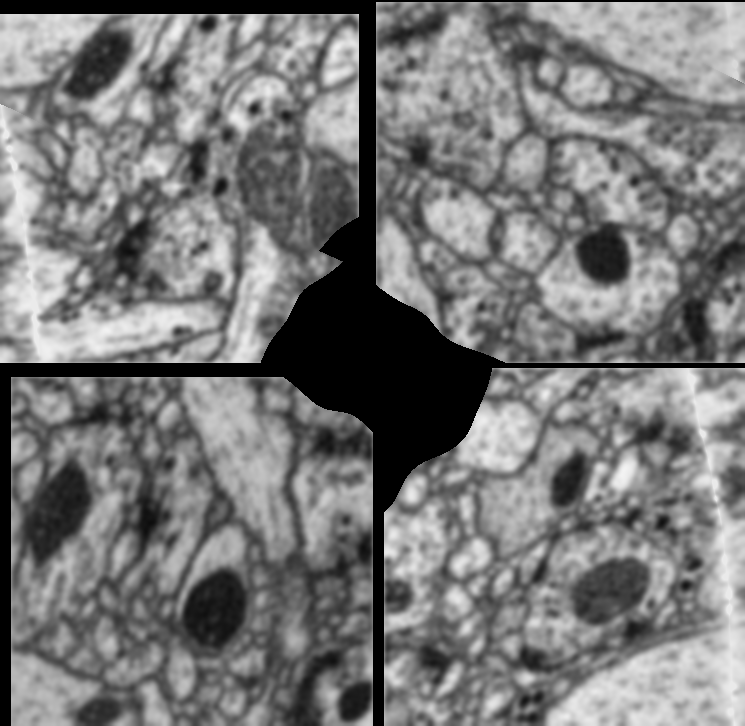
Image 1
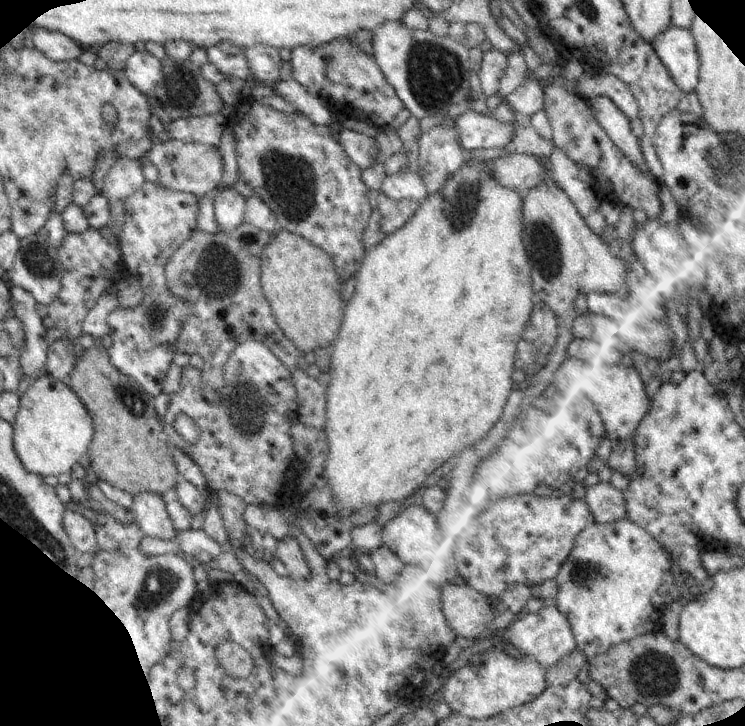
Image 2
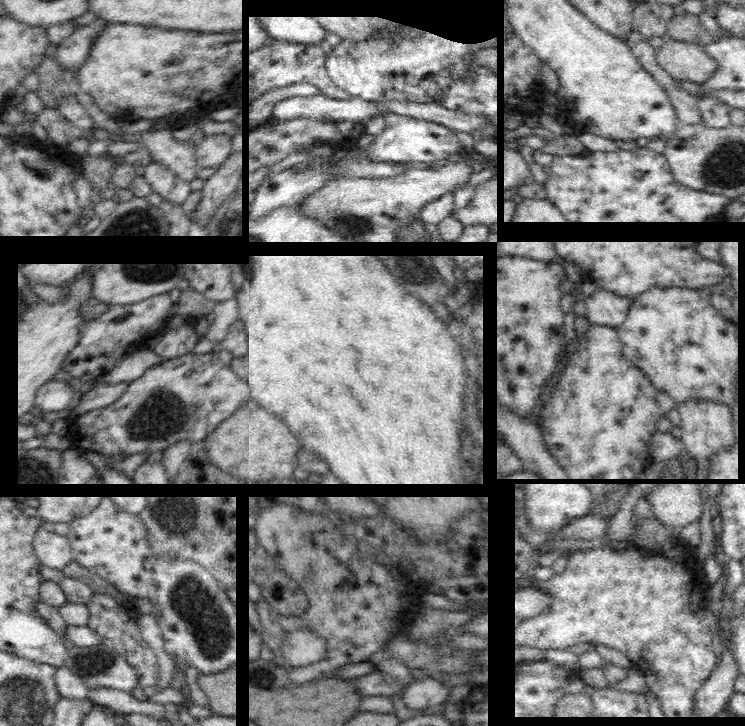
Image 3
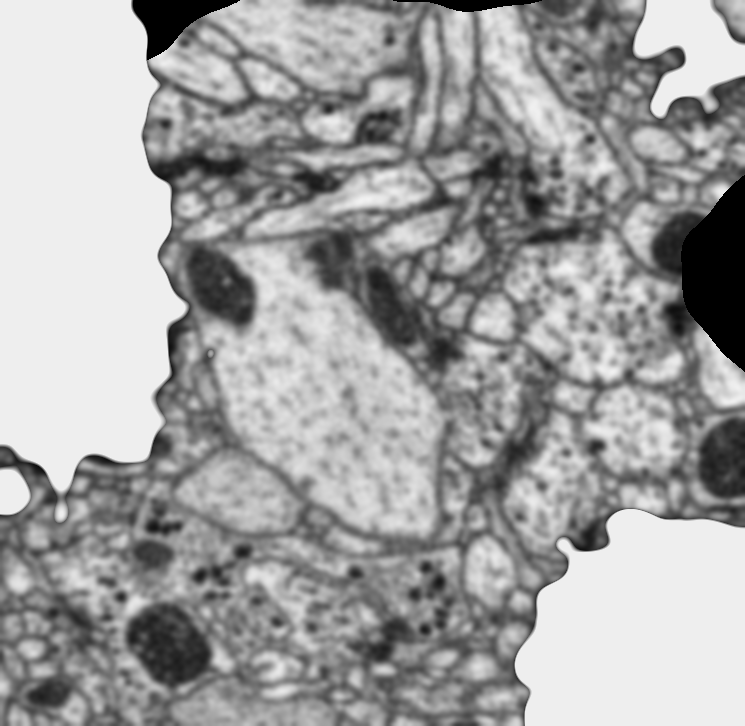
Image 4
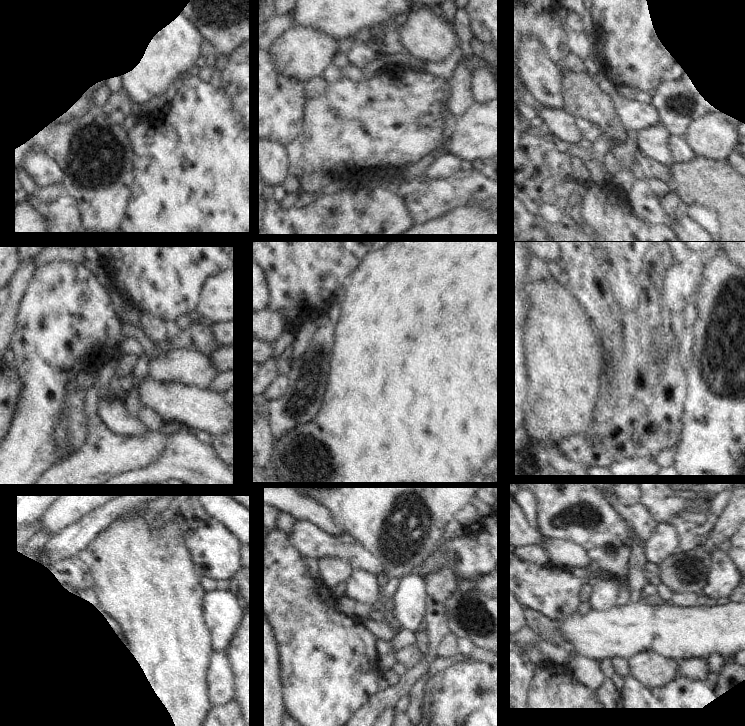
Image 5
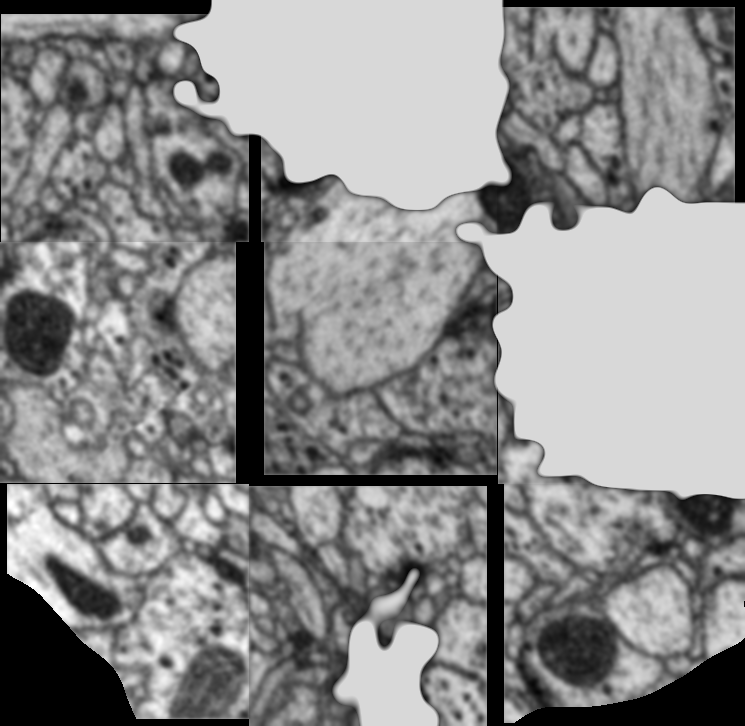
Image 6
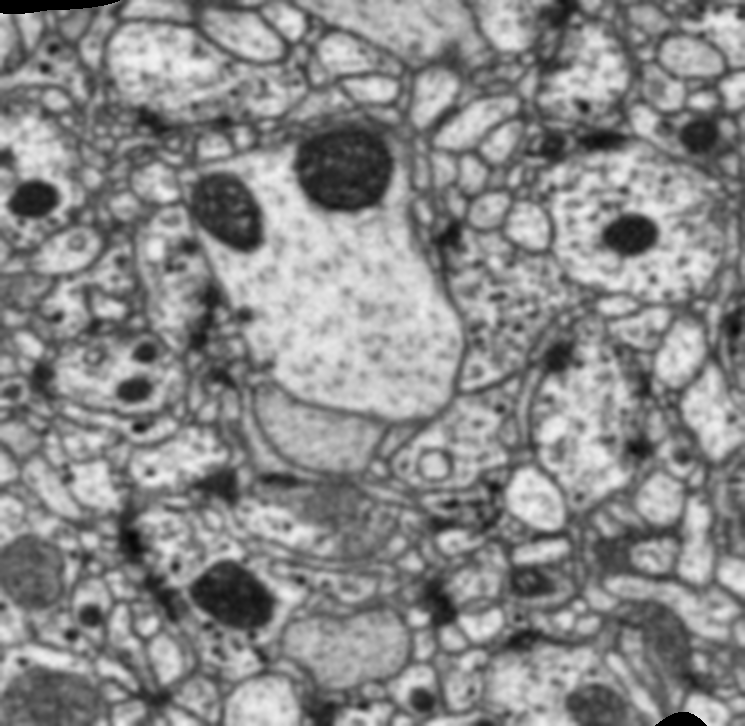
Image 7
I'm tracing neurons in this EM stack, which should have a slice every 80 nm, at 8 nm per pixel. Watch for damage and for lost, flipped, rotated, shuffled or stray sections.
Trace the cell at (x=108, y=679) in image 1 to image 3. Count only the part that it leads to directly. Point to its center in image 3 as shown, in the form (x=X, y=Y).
(x=206, y=270)

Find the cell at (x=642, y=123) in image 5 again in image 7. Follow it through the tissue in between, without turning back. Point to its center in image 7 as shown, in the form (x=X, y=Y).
(x=481, y=627)

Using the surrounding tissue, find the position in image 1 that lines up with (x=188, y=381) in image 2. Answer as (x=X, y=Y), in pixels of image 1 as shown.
(x=607, y=532)

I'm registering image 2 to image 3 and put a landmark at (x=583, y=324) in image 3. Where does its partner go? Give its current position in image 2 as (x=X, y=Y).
(x=578, y=492)

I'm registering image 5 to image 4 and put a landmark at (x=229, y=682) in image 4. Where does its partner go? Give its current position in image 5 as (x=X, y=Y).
(x=734, y=254)

